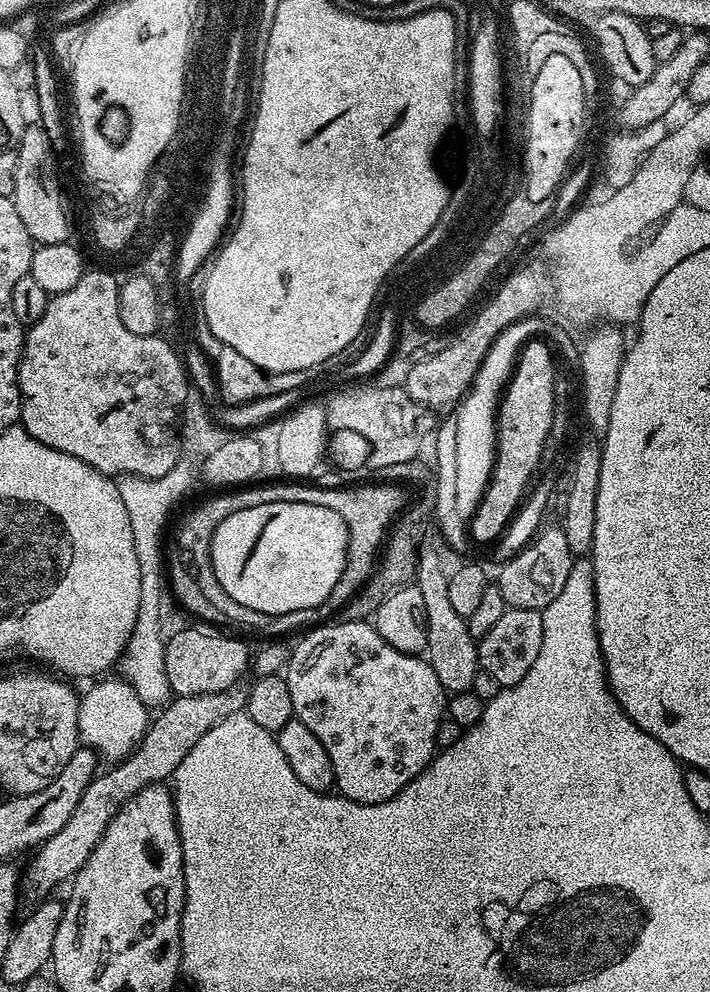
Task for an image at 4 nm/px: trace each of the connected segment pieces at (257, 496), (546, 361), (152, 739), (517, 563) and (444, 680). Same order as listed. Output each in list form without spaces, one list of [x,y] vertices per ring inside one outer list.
[[[260,482],[255,486],[240,486],[235,489],[236,500],[244,500],[244,504],[269,504],[270,502],[306,502],[310,506],[326,506],[326,510],[334,510],[346,522],[348,531],[348,557],[342,570],[342,578],[338,578],[338,586],[318,606],[310,610],[294,610],[290,614],[282,614],[280,630],[277,637],[287,637],[291,632],[311,630],[325,622],[331,621],[344,607],[344,603],[359,592],[360,588],[372,577],[381,551],[387,541],[389,531],[396,523],[401,512],[405,511],[404,492],[396,484],[364,484],[361,488],[319,488],[312,482]]]
[[[543,339],[530,340],[519,351],[512,379],[508,381],[499,403],[496,458],[491,476],[471,518],[470,536],[475,543],[477,540],[480,544],[491,545],[504,535],[541,467],[543,443],[555,414],[555,368],[553,352]]]
[[[237,682],[224,692],[214,694],[194,694],[193,696],[176,696],[172,701],[165,703],[151,717],[150,723],[144,729],[144,736],[140,739],[134,751],[123,760],[113,763],[109,772],[101,771],[86,786],[86,794],[78,801],[74,814],[66,821],[66,826],[58,830],[45,844],[35,849],[36,857],[32,860],[28,872],[26,868],[26,884],[37,892],[38,897],[49,895],[51,888],[56,888],[60,883],[71,881],[76,871],[90,858],[94,846],[106,834],[106,826],[118,814],[118,810],[132,796],[138,794],[150,784],[167,781],[175,773],[176,767],[194,750],[194,742],[202,738],[214,726],[218,726],[228,715],[234,715],[245,707],[248,698],[248,688],[243,683]]]
[[[563,527],[544,528],[527,547],[516,556],[499,565],[500,593],[508,608],[534,608],[542,610],[558,598],[562,586],[566,586],[566,577],[570,575],[574,557],[566,542]]]
[[[421,547],[414,583],[418,590],[422,590],[422,602],[426,605],[426,659],[445,691],[465,692],[471,689],[475,672],[480,669],[476,658],[478,640],[470,634],[467,619],[460,616],[450,602],[448,577],[449,573],[444,572],[444,564],[440,561],[439,550]]]

